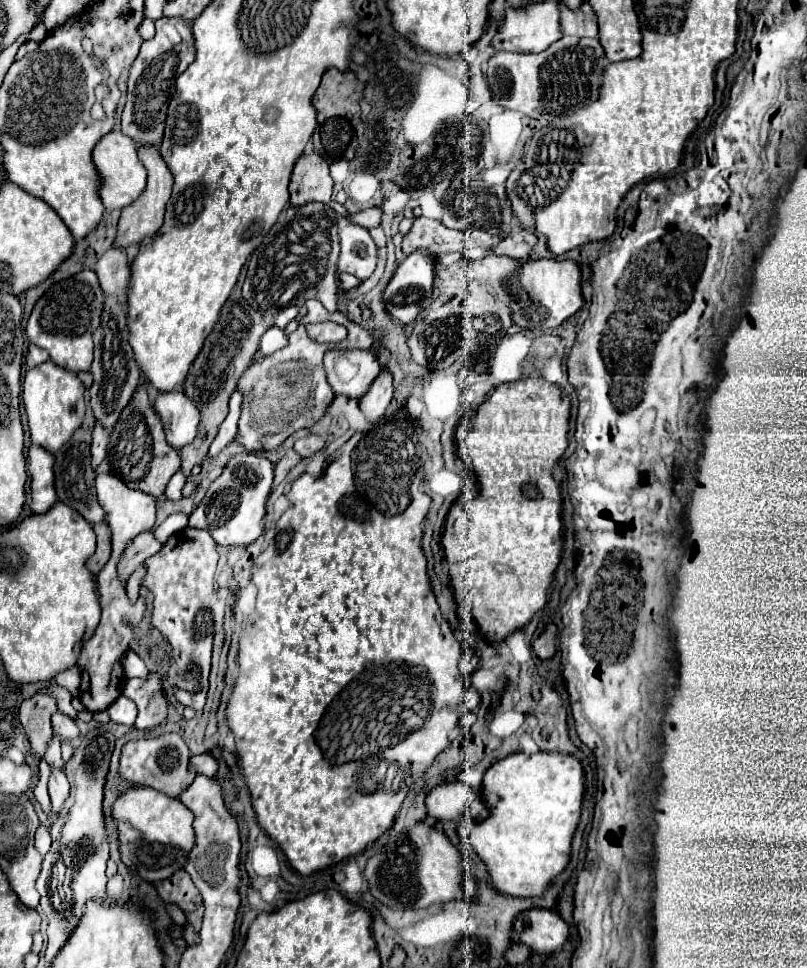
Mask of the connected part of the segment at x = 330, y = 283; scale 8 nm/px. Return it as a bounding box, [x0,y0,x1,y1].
[243,202,339,316]

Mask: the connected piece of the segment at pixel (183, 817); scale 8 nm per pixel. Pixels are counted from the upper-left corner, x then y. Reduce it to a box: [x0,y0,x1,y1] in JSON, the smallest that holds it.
[113,786,195,882]

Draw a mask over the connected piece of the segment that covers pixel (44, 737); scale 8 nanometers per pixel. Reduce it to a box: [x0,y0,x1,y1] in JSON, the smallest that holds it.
[19,692,57,758]

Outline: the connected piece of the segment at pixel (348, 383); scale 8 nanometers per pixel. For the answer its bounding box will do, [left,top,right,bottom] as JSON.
[323,350,381,398]

